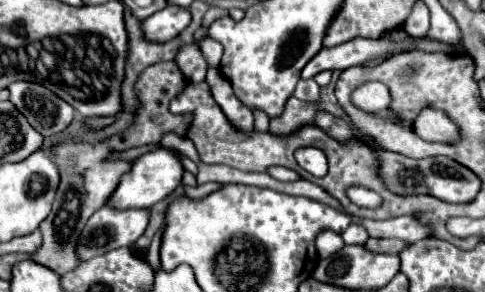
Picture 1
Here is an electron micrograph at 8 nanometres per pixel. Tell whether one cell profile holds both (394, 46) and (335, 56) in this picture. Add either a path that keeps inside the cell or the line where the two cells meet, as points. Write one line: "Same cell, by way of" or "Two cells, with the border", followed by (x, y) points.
Same cell, by way of (340, 61)

